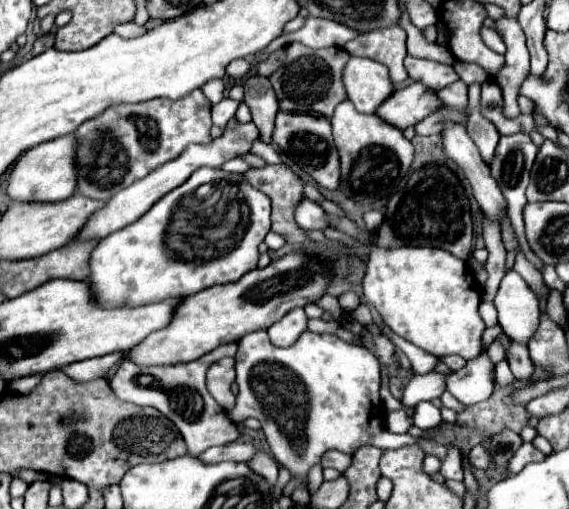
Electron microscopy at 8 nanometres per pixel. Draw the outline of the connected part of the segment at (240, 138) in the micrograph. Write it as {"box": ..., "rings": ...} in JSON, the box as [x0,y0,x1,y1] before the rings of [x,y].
{"box":[72,122,258,242],"rings":[[[254,122],[248,124],[238,124],[236,130],[224,130],[224,134],[220,138],[214,138],[210,142],[210,146],[188,146],[188,150],[184,150],[178,158],[170,160],[166,166],[160,166],[158,170],[150,172],[146,178],[142,178],[142,182],[134,182],[134,186],[128,186],[126,190],[122,190],[122,194],[116,194],[114,198],[110,198],[110,202],[106,202],[106,206],[102,206],[100,210],[96,210],[86,224],[82,226],[82,230],[76,234],[76,238],[72,242],[86,242],[86,240],[102,240],[108,234],[132,224],[134,220],[138,220],[142,214],[146,214],[152,204],[156,204],[164,194],[168,194],[170,190],[178,188],[186,178],[190,178],[190,174],[202,166],[210,166],[210,168],[220,168],[220,164],[224,164],[230,158],[236,158],[240,154],[246,154],[250,150],[250,144],[258,138],[258,128],[254,126]]]}

